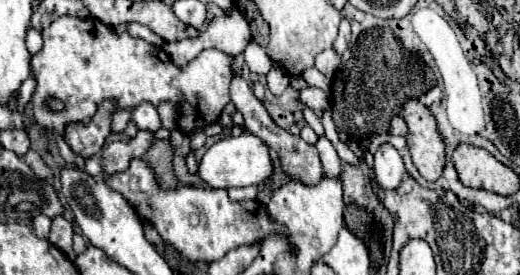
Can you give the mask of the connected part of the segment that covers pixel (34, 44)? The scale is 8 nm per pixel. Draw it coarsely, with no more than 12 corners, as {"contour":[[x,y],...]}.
{"contour":[[29,27],[27,51],[31,55],[43,49],[41,33]]}

